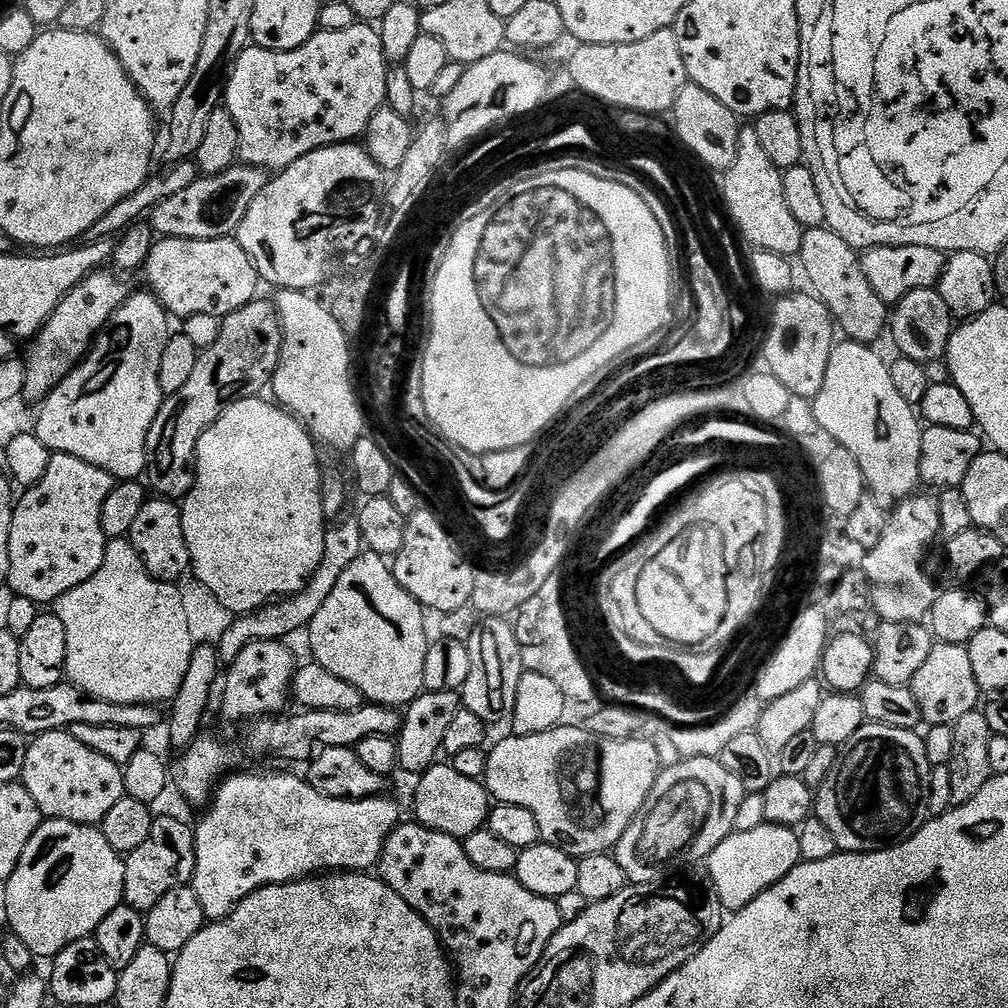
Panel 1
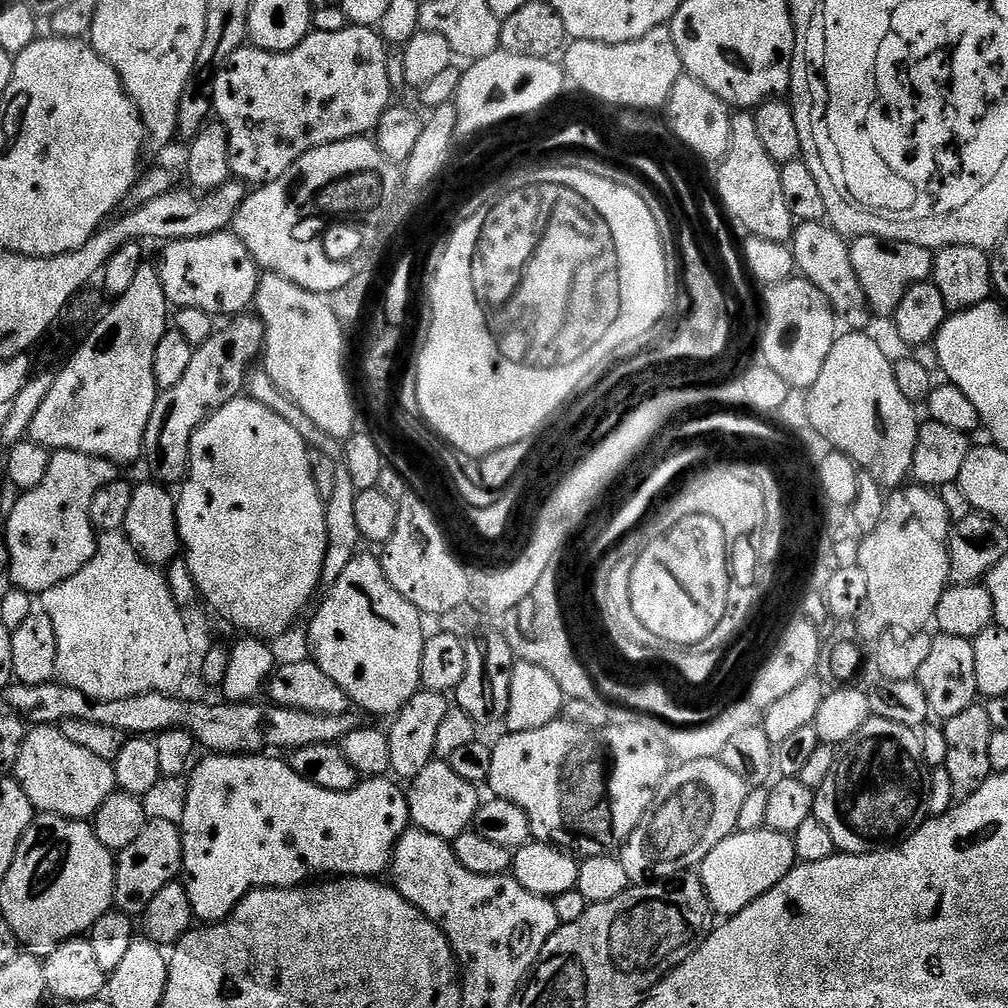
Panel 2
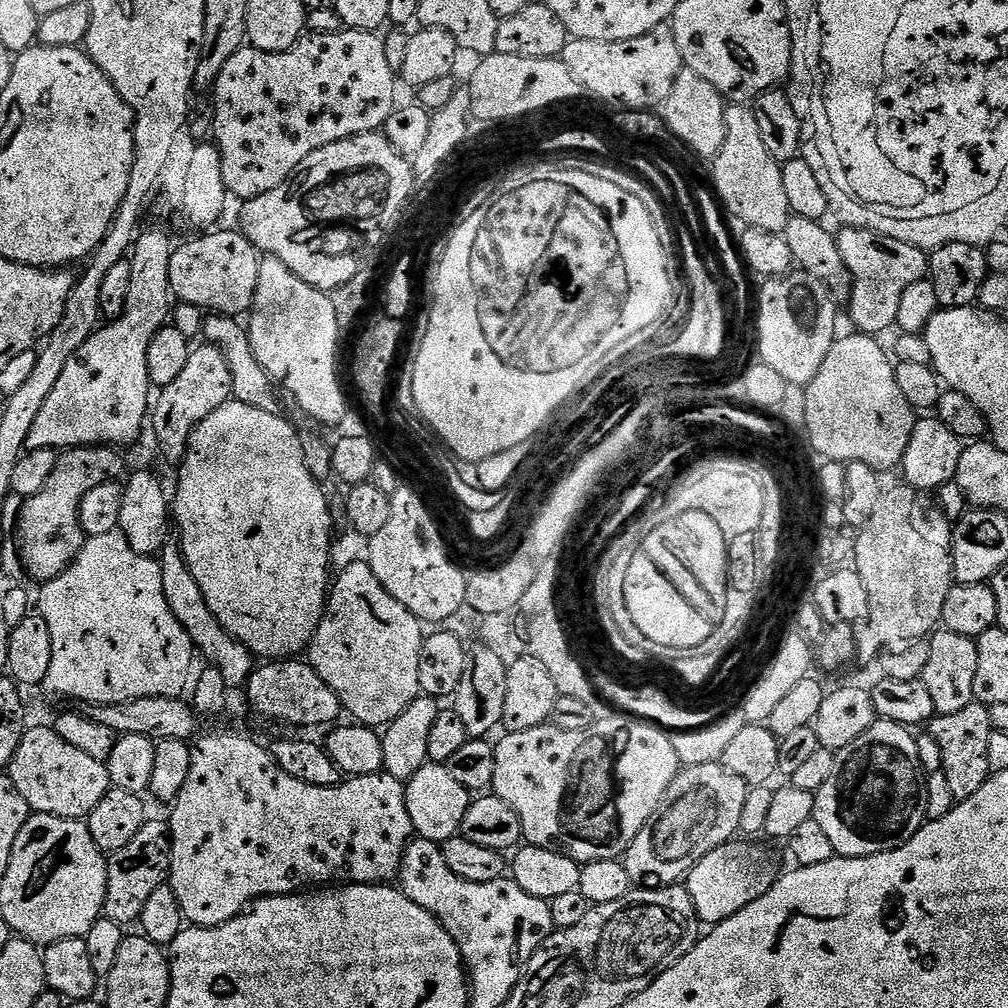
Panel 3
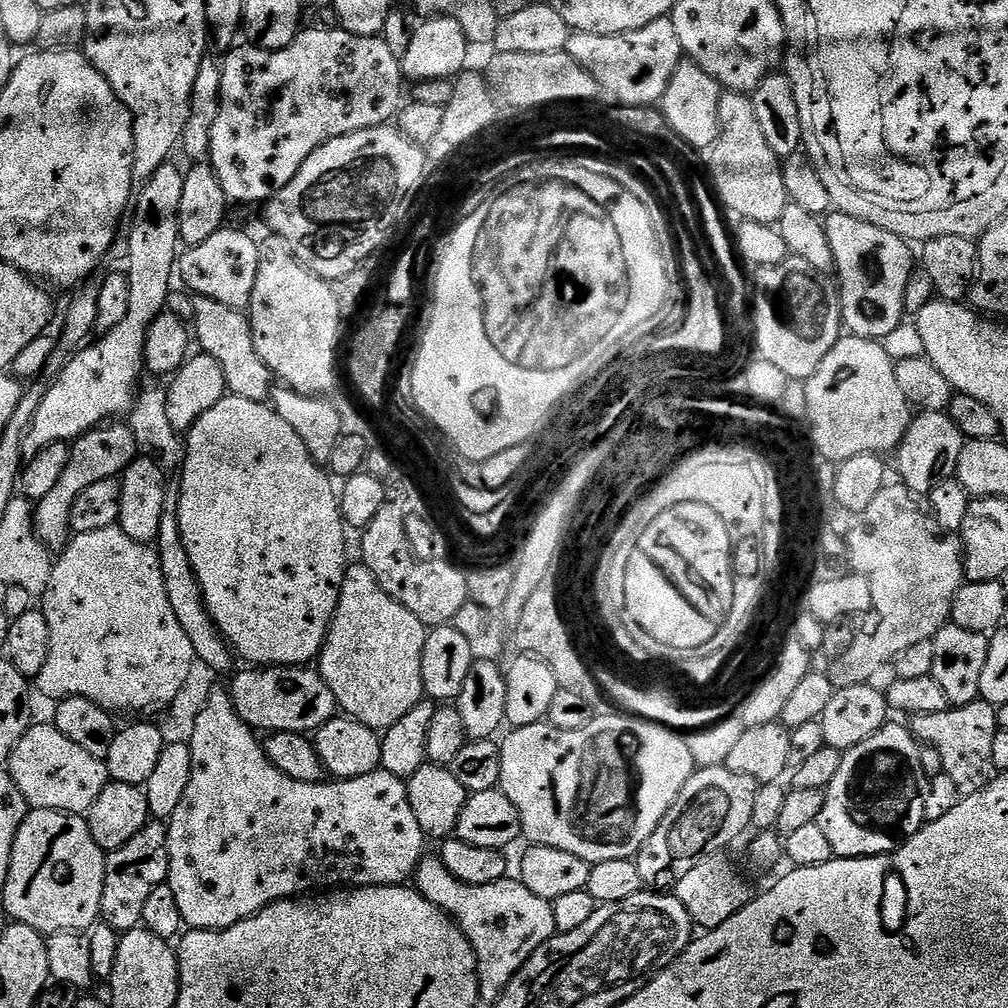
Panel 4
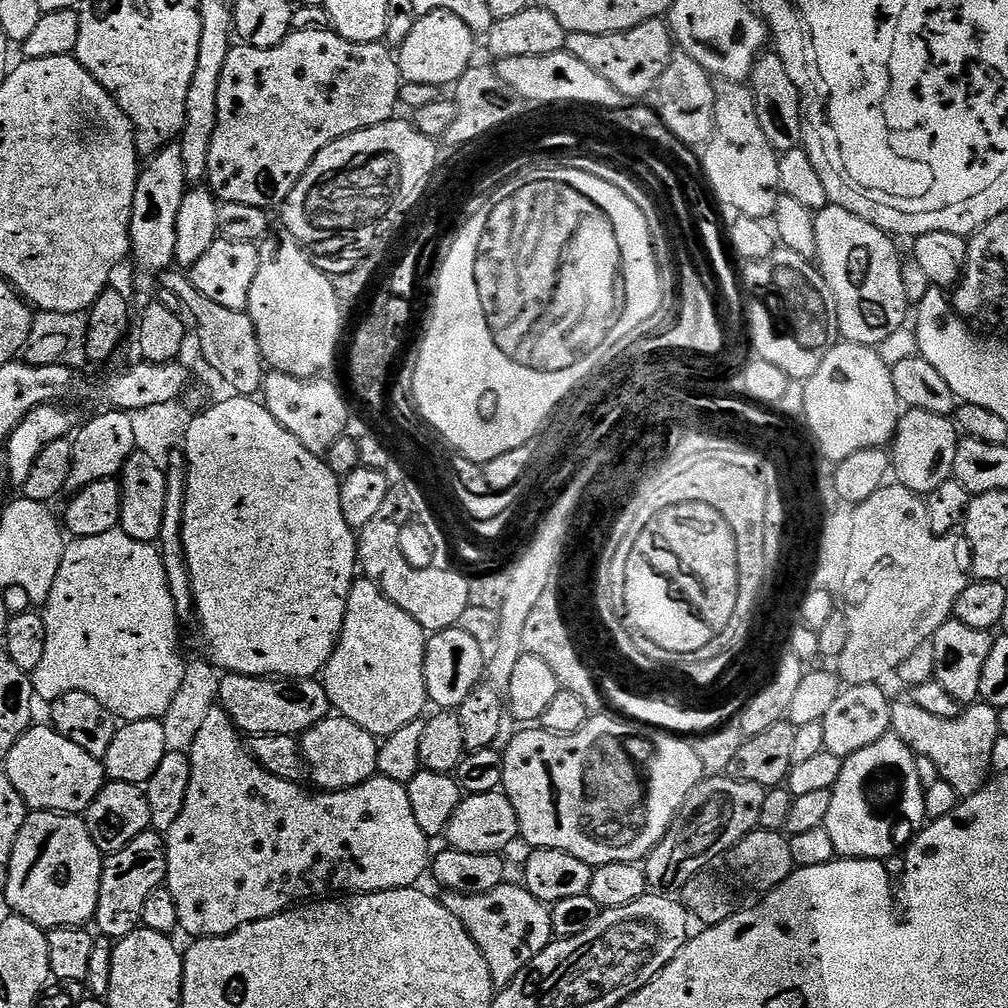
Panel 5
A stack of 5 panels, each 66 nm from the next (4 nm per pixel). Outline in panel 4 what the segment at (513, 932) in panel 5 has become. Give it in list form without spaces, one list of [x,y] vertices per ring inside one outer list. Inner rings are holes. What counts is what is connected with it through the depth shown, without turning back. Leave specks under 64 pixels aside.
[[[428,854],[416,867],[414,887],[421,892],[434,906],[438,906],[462,930],[462,934],[470,942],[476,955],[476,967],[480,969],[480,994],[485,1001],[499,1000],[508,983],[522,970],[522,966],[543,944],[557,935],[554,922],[554,910],[551,903],[534,895],[525,884],[516,878],[505,878],[498,882],[490,882],[486,886],[470,886],[463,884],[440,861],[439,855]]]

